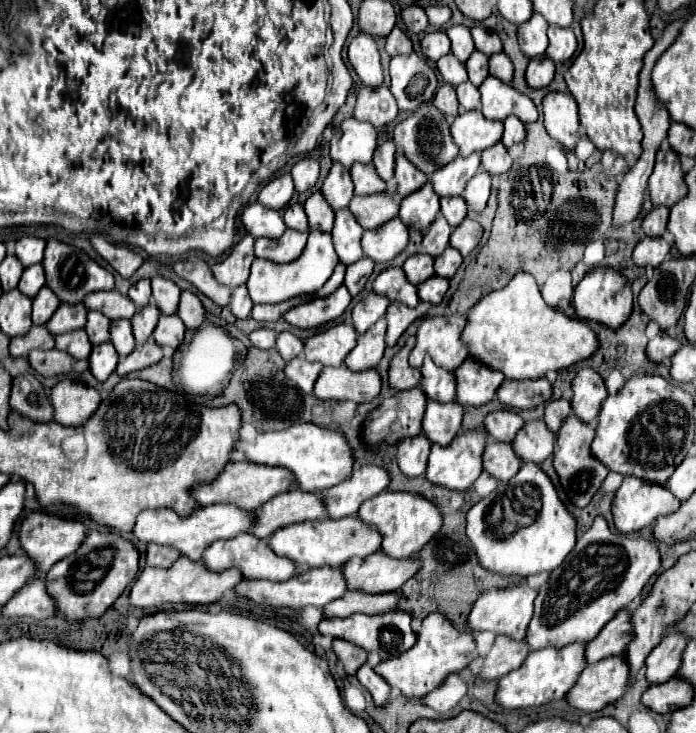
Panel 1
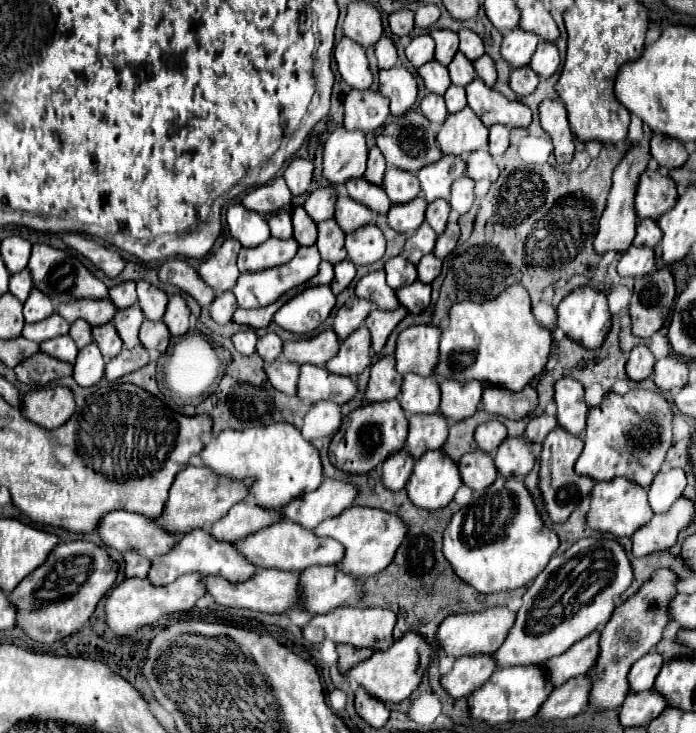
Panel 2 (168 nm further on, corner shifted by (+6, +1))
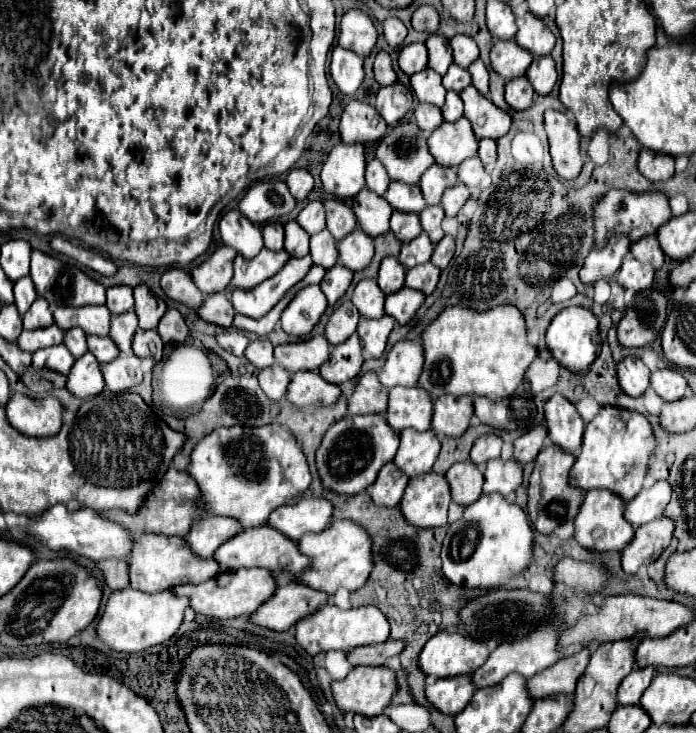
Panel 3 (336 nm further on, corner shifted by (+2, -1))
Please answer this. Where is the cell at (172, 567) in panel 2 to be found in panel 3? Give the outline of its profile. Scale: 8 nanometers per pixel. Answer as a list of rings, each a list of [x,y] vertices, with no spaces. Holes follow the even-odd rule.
[[[142,535],[136,537],[136,547],[130,559],[130,585],[144,593],[160,593],[186,583],[204,583],[218,573],[216,559],[198,557],[188,541],[178,535]]]

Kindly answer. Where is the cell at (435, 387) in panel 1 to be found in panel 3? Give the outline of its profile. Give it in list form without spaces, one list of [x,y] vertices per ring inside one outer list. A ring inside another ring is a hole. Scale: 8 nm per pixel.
[[[392,387],[386,419],[396,431],[406,427],[426,431],[432,423],[432,405],[434,399],[422,387]]]

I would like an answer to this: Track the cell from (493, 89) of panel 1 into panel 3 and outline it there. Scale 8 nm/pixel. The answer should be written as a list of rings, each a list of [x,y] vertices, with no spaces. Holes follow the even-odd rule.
[[[466,87],[460,93],[464,101],[464,117],[472,121],[472,127],[476,131],[476,137],[492,137],[500,139],[506,135],[512,127],[512,115],[506,109],[496,107],[488,97],[480,95],[476,87]]]

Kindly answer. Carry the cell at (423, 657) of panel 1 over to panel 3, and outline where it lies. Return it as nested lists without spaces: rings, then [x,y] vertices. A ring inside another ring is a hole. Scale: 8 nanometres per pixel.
[[[354,667],[342,681],[332,683],[336,705],[344,713],[374,717],[384,713],[398,691],[396,671],[382,667]]]

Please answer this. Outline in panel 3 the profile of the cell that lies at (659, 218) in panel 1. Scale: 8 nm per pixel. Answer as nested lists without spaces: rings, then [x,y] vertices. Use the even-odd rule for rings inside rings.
[[[646,235],[646,237],[638,239],[636,243],[632,243],[630,253],[640,261],[650,263],[654,269],[660,269],[662,263],[664,263],[664,253],[660,249],[660,243],[658,243],[656,235]]]

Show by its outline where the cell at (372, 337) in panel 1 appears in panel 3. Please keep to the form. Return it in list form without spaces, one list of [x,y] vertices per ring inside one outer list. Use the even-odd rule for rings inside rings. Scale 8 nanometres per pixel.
[[[358,333],[350,335],[344,343],[332,347],[332,355],[328,363],[320,367],[320,375],[330,383],[344,383],[348,379],[356,379],[360,375],[364,357],[362,357],[362,343]]]

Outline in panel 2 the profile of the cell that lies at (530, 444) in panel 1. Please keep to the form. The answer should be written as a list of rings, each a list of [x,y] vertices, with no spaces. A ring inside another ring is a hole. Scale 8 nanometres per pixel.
[[[508,437],[494,453],[494,465],[500,477],[526,477],[534,467],[530,441],[524,437]]]

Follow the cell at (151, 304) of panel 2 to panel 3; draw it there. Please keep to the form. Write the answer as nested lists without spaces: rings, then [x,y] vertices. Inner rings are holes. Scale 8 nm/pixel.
[[[138,285],[134,287],[134,311],[138,315],[140,327],[142,329],[156,329],[158,321],[162,319],[162,315],[166,313],[166,303],[164,299],[156,297],[146,285]]]

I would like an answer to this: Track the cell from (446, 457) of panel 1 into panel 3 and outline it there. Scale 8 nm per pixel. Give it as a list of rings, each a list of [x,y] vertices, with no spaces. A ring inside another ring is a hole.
[[[428,471],[416,479],[410,479],[400,509],[408,523],[416,527],[442,527],[446,525],[448,505],[452,491],[446,475]]]

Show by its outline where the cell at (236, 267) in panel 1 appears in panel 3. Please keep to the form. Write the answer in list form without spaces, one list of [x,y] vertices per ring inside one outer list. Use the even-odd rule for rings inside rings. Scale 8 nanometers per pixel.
[[[224,245],[216,249],[202,265],[192,269],[192,279],[196,287],[204,295],[212,293],[224,293],[230,287],[230,281],[234,277],[234,259],[238,251]]]

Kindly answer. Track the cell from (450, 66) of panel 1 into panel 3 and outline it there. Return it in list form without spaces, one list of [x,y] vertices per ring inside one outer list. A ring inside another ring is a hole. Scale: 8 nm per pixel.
[[[424,69],[424,71],[414,73],[410,77],[410,89],[414,91],[414,95],[422,103],[432,103],[432,105],[438,105],[438,107],[444,105],[446,89],[442,85],[442,77],[432,69]]]

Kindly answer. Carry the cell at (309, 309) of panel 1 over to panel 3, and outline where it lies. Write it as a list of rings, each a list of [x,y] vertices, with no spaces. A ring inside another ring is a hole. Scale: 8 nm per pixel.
[[[310,285],[290,301],[282,313],[280,325],[288,335],[308,335],[324,315],[326,307],[328,299],[324,297],[320,285]]]

